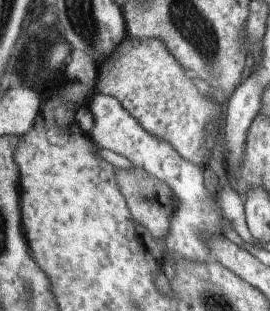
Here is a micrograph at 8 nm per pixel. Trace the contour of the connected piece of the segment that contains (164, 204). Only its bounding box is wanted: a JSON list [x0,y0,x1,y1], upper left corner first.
[115,168,174,239]

